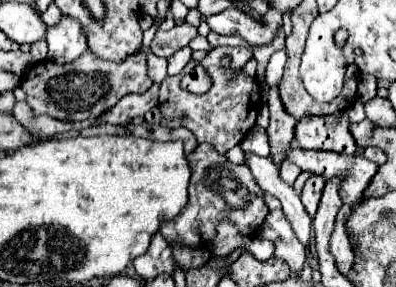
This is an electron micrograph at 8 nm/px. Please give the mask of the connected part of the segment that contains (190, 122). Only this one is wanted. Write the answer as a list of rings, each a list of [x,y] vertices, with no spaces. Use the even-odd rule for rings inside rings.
[[[215,47],[215,49],[211,49],[209,55],[203,59],[203,67],[209,73],[209,77],[213,79],[213,87],[203,95],[195,95],[191,91],[181,89],[181,79],[191,69],[191,65],[187,65],[181,73],[177,73],[173,77],[167,77],[161,83],[161,91],[159,91],[159,109],[163,113],[161,125],[171,127],[171,129],[179,127],[179,125],[187,127],[197,137],[199,143],[213,145],[221,155],[227,149],[239,145],[243,141],[243,137],[247,135],[247,131],[255,125],[255,119],[261,109],[261,85],[255,77],[247,77],[243,73],[243,65],[247,63],[249,57],[253,57],[253,53],[247,51],[245,47]],[[223,55],[231,57],[229,71],[221,67]]]

